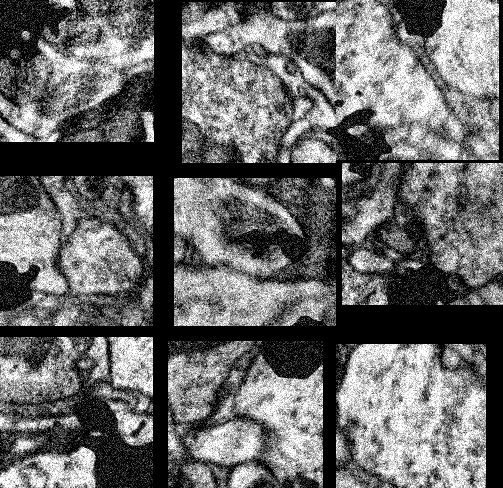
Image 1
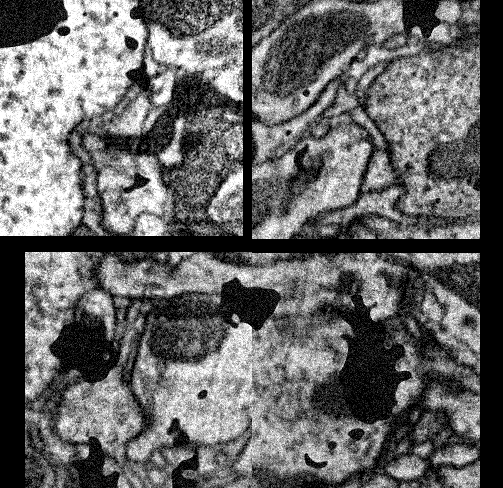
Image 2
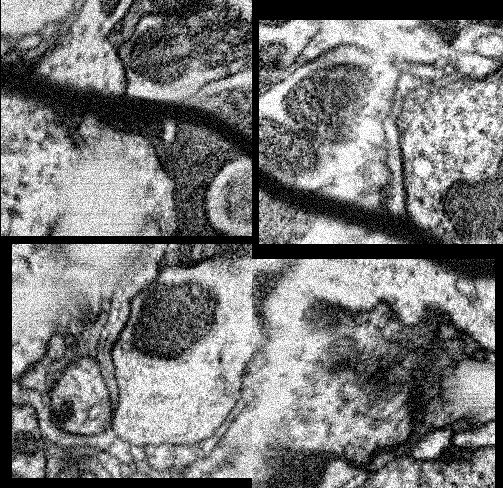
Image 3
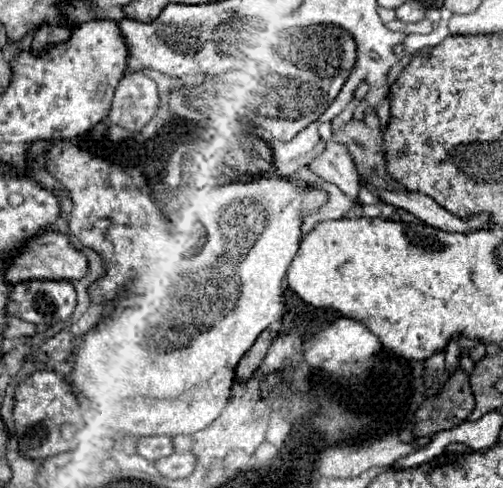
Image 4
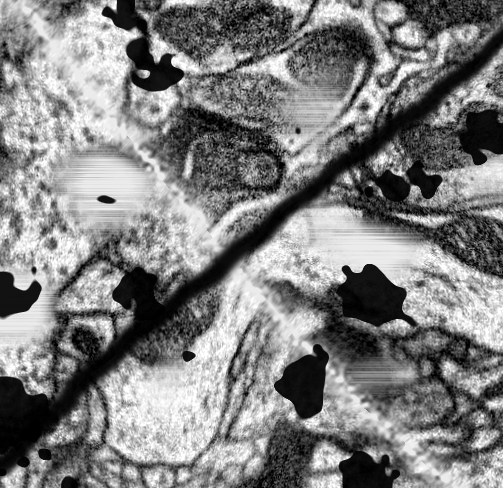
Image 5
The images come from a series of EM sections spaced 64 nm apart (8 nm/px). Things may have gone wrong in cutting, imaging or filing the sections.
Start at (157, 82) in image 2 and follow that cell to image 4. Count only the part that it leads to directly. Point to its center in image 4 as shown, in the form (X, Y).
(135, 100)

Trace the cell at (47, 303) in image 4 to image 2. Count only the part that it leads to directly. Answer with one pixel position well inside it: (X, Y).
(95, 314)

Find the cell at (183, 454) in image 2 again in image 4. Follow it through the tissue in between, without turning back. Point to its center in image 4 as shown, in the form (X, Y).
(153, 448)

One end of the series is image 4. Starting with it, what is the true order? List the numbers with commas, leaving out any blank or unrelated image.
4, 5, 3, 1, 2

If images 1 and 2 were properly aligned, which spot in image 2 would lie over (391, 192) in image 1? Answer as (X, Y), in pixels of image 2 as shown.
(424, 380)

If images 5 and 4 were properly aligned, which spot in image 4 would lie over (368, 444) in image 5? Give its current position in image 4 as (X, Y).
(380, 448)

